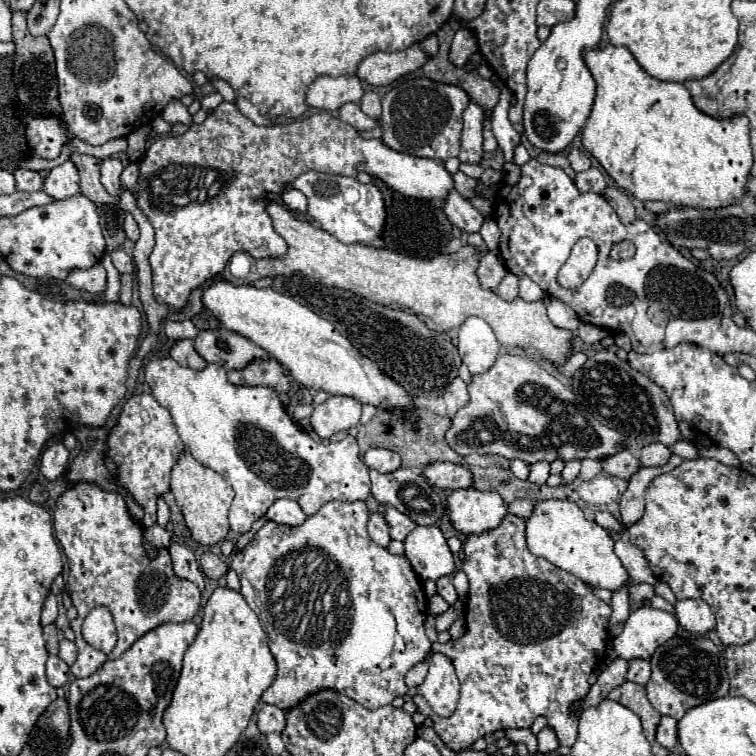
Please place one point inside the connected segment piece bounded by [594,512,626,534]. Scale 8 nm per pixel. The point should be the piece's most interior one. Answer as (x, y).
(606, 520)

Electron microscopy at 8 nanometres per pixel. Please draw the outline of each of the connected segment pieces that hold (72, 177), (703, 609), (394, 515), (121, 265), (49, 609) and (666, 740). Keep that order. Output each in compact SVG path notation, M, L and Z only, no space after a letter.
M66 160L64 164L50 170L50 174L44 180L44 192L52 196L54 200L66 200L74 194L78 194L78 168L72 160Z
M680 600L676 604L676 618L692 634L708 634L716 628L714 612L704 600Z
M388 508L384 514L388 526L390 526L390 538L392 540L400 540L404 542L406 536L416 528L416 522L412 518L408 518L406 514L398 512L396 508Z
M114 250L112 254L112 264L116 266L116 270L118 272L122 272L122 274L132 274L132 270L134 270L134 266L132 266L132 258L124 252L124 250Z
M50 592L46 596L46 602L44 602L44 608L42 608L42 626L48 626L56 620L58 616L58 602L56 602L56 596Z
M662 716L660 724L658 724L658 732L656 732L656 742L664 748L668 748L670 752L676 750L678 746L678 732L676 732L676 720L674 718L668 718L668 716Z

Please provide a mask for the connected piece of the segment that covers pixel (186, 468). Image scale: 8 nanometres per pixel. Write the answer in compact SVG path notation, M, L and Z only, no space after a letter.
M182 452L172 468L170 490L184 514L184 520L186 520L188 530L192 532L192 538L198 544L212 546L226 538L226 534L230 530L228 528L228 510L230 510L230 504L234 498L234 490L218 472L202 466L188 452Z

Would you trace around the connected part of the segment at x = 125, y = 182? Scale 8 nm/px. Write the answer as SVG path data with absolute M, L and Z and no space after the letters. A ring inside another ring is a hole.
M130 162L126 168L124 168L124 172L122 172L122 176L120 176L120 180L122 180L122 188L126 190L134 190L134 186L136 186L136 182L138 182L138 176L140 176L140 170L138 170L138 164L136 162Z

